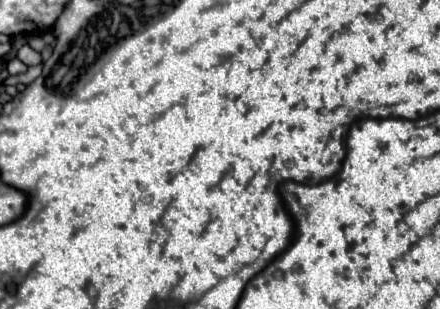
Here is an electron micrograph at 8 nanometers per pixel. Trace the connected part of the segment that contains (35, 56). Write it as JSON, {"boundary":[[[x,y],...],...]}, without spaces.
{"boundary":[[[21,46],[19,48],[19,52],[17,52],[17,58],[21,60],[21,62],[25,62],[27,66],[35,66],[35,64],[41,64],[41,54],[39,52],[35,52],[31,46]]]}

